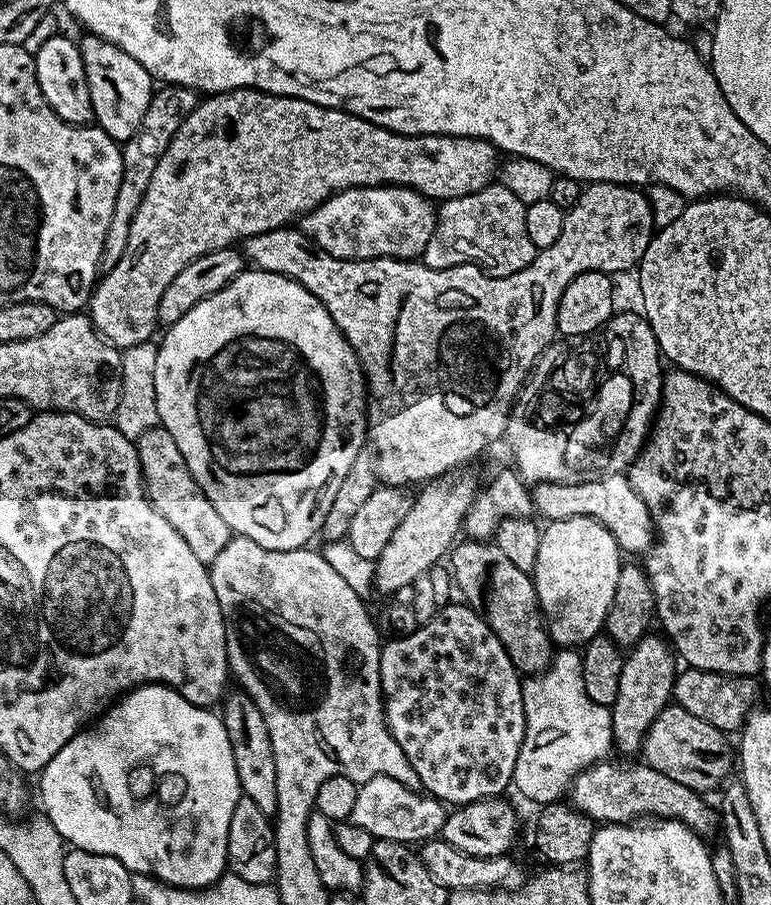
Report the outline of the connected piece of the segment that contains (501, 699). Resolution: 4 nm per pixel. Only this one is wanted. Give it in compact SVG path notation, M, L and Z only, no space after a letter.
M449 602L433 620L426 622L426 626L392 639L396 640L390 641L389 644L387 641L380 650L380 691L384 693L384 717L394 742L398 742L398 746L402 746L402 754L406 754L406 762L414 766L414 774L418 774L420 779L420 788L427 795L436 797L448 806L488 800L491 796L503 797L508 791L509 784L512 783L519 747L523 742L524 712L522 676L514 662L510 660L510 655L503 648L502 642L479 613L464 602Z

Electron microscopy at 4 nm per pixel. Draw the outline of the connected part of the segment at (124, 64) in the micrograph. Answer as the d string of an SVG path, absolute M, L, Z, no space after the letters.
M84 34L84 37L79 37L78 43L86 70L95 123L111 140L129 140L138 130L142 114L146 114L146 106L150 106L154 91L152 75L141 64L134 62L134 58L126 54L126 50L114 46L100 36Z

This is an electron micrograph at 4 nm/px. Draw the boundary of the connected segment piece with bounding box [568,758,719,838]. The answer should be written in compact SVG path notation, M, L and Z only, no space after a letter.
M603 759L579 771L568 790L572 806L586 813L594 822L625 823L634 817L678 820L701 838L712 833L714 826L719 825L717 809L713 805L711 807L701 793L690 790L680 782L675 782L646 763L637 762L632 766L628 761L631 759L612 759Z

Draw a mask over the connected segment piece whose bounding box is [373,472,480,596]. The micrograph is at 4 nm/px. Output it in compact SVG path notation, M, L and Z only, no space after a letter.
M452 472L427 481L413 497L412 506L401 525L391 535L375 561L373 585L382 596L389 596L435 567L450 553L463 529L465 514L476 500L479 482L470 474Z

